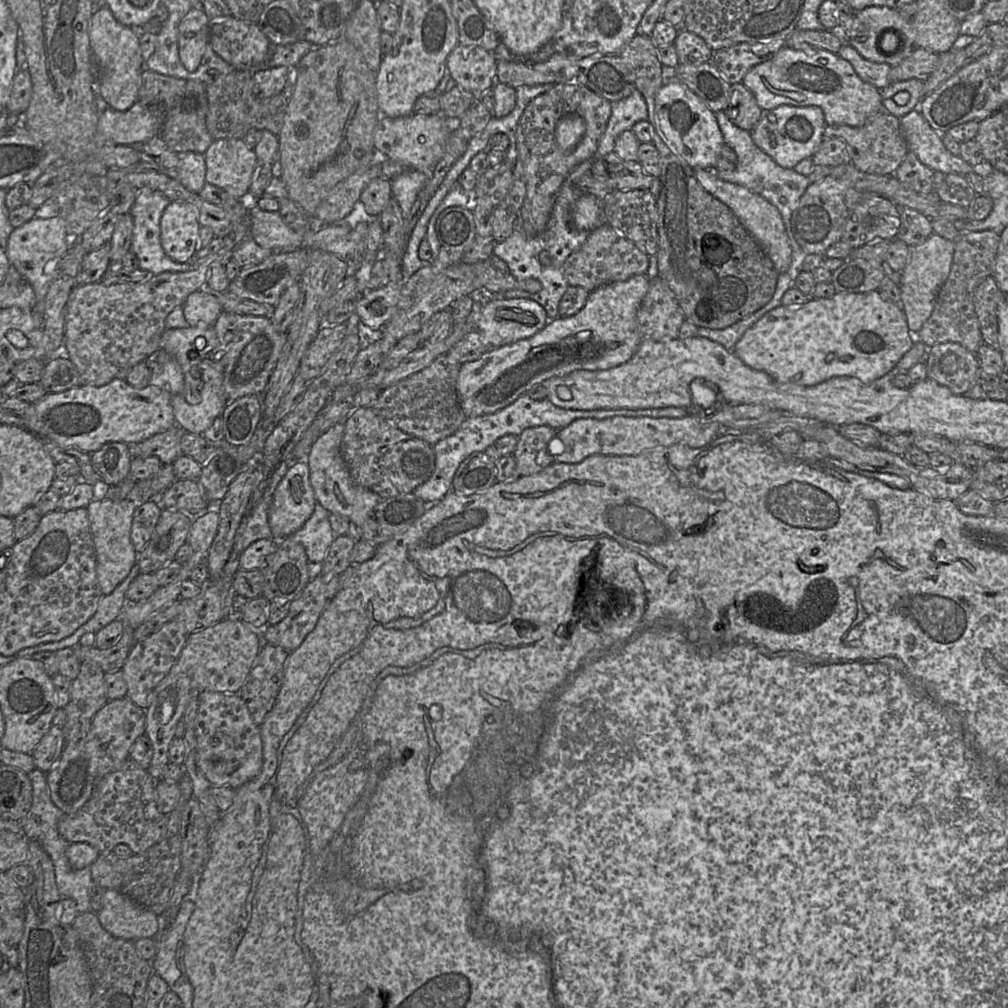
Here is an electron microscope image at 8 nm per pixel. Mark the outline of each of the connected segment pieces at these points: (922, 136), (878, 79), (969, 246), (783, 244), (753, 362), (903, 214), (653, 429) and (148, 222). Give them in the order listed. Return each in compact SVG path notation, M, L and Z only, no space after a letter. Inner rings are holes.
M917 109L900 118L900 123L909 151L933 171L961 176L974 172L984 178L995 169L986 160L971 166L960 156L952 155L945 148L942 135L931 128Z
M845 42L837 54L852 65L857 75L864 82L871 84L878 90L881 90L891 83L891 66L888 64L870 62L864 59L853 47Z
M991 230L973 231L960 235L955 241L949 275L936 297L930 317L918 331L921 341L927 346L955 342L976 355L978 348L985 344L974 307L974 291L985 277L993 275L999 243L1000 234Z
M693 169L701 186L733 211L741 224L772 260L779 274L785 272L791 263L792 248L782 215L777 207L746 187L720 179L711 169Z
M873 290L863 293L838 292L830 298L810 297L807 302L802 304L780 305L767 312L746 330L741 339L734 346L733 353L750 368L767 373L779 383L813 386L835 376L851 376L858 378L864 383L871 383L892 370L902 356L913 346L913 344L914 343L909 335L909 328L903 310L895 304L883 300L879 292L877 290Z
M896 205L899 213L900 226L896 238L908 246L925 242L933 233L932 221L915 209Z
M692 415L678 418L614 416L605 419L577 419L557 430L556 437L564 444L564 451L554 456L554 462L579 463L591 455L634 456L648 449L663 448L674 444L701 448L721 435L723 428L718 422L701 422Z
M141 188L136 192L135 200L129 213L133 217L133 232L130 249L138 259L138 269L152 275L163 272L185 272L191 268L191 263L179 263L169 258L160 242L160 219L165 207L171 201L159 190Z

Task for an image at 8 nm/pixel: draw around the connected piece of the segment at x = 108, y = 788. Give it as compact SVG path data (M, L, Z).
M131 758L123 766L104 776L95 786L91 798L75 814L62 814L58 822L60 835L69 843L83 842L92 845L99 853L109 853L118 844L128 845L134 854L141 854L154 844L158 843L166 832L167 816L161 813L155 799L156 780L147 770L142 769Z

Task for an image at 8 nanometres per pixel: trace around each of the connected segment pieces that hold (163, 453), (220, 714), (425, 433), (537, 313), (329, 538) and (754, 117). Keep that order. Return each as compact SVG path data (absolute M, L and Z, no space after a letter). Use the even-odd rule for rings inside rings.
M174 425L169 430L158 433L137 444L129 445L132 458L156 457L162 464L172 464L182 455L180 440L184 430Z
M208 690L200 692L196 715L196 738L200 766L207 780L213 786L228 786L238 789L261 772L263 745L260 728L254 723L247 705L239 693L221 693Z
M441 355L423 370L382 390L374 406L363 409L372 409L402 432L433 446L453 434L467 418L456 390L460 366Z
M488 297L480 308L480 317L476 330L481 335L481 340L488 350L527 339L543 329L549 319L545 309L531 299L502 297Z
M316 501L310 518L299 530L285 538L300 543L304 547L307 554L310 580L321 575L326 553L336 538L330 525L329 514Z
M743 82L731 84L729 96L729 105L725 110L727 117L739 128L750 132L761 118L763 109Z

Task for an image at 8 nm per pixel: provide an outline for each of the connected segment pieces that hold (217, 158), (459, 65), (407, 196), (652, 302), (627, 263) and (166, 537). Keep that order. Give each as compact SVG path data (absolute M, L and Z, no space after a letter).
M243 139L213 140L203 155L207 183L222 188L235 199L248 198L257 158Z
M458 44L446 61L447 72L456 86L475 97L491 91L497 82L497 60L491 53L478 46Z
M405 169L390 182L391 196L397 201L404 220L418 194L425 186L426 174L415 169Z
M659 276L649 279L649 289L637 311L637 326L643 338L678 338L685 315L674 292Z
M605 223L590 232L582 247L567 258L564 264L565 277L569 286L579 286L591 292L608 283L626 281L633 276L646 274L649 259L631 240Z
M163 508L149 543L137 555L140 573L153 574L175 560L177 551L187 542L192 522L184 512Z

